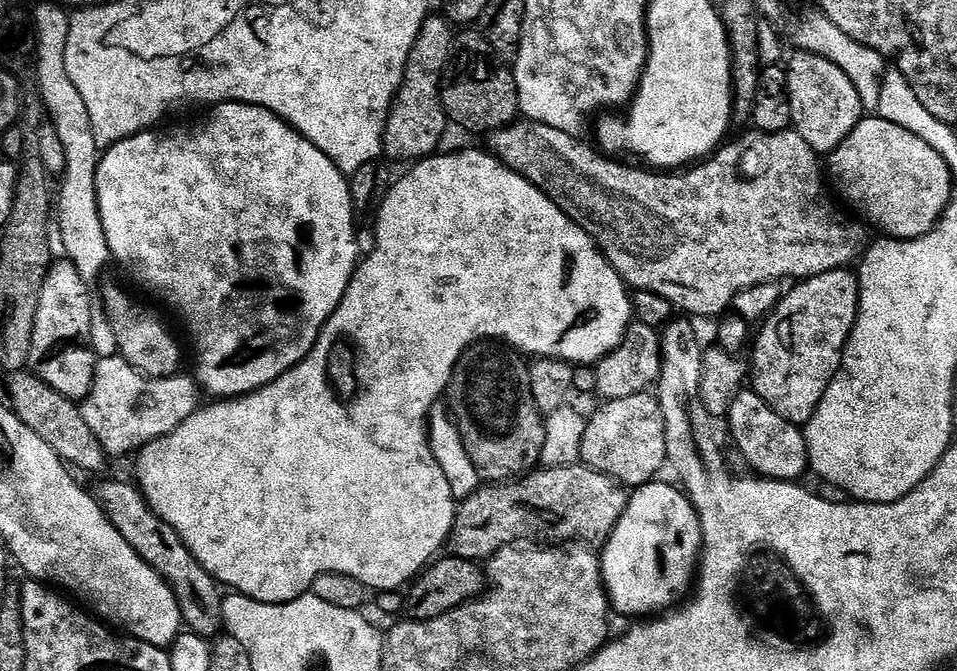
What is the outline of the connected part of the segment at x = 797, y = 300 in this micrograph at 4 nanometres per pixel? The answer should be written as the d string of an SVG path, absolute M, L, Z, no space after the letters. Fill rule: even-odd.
M848 268L810 276L806 280L793 283L785 291L776 307L759 325L760 333L756 336L752 364L750 360L751 387L767 402L770 410L774 410L774 414L782 414L782 418L786 418L786 422L791 424L803 426L808 423L814 410L818 410L818 402L822 402L822 394L826 394L830 382L838 374L859 305L860 278L855 271Z

